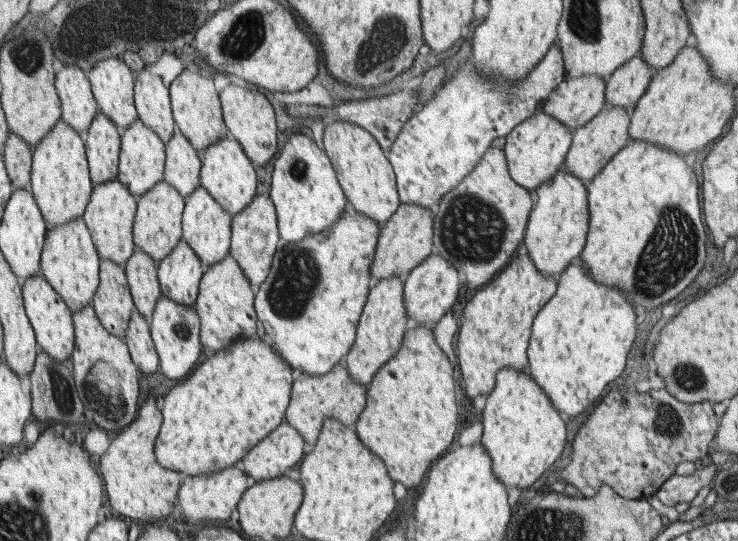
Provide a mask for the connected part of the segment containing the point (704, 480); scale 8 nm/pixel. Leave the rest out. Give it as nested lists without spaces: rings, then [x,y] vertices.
[[[709,464],[692,475],[672,475],[662,487],[656,491],[656,496],[666,506],[676,506],[680,502],[691,502],[704,485],[712,486],[717,468],[722,464]]]

